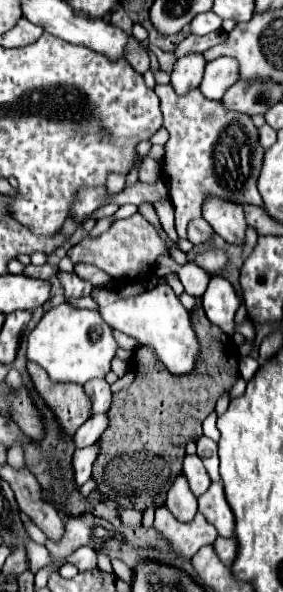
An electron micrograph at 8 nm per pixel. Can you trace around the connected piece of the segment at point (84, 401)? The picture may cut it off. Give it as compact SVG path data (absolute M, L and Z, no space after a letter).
M33 361L27 363L27 369L31 373L35 389L45 399L45 403L55 411L63 431L67 435L73 435L91 417L89 397L85 397L83 385L77 383L57 385L49 381L49 375L39 365L33 365Z

